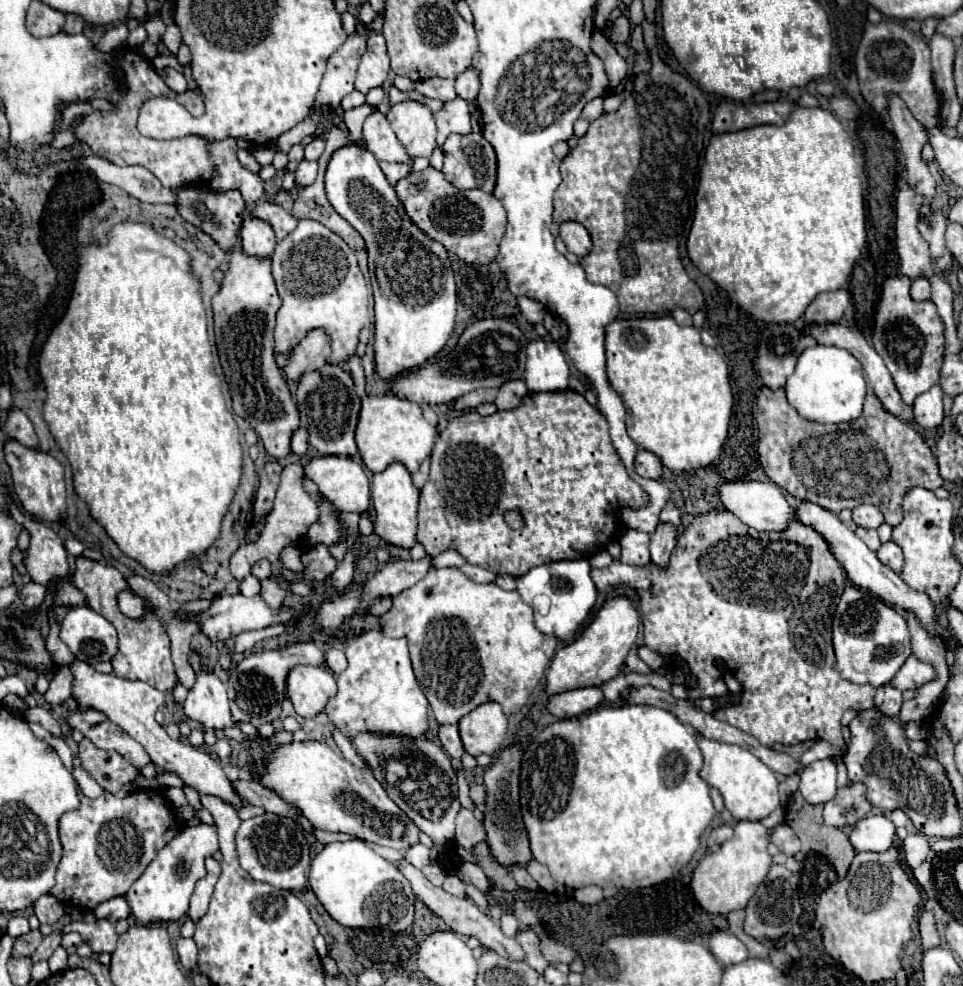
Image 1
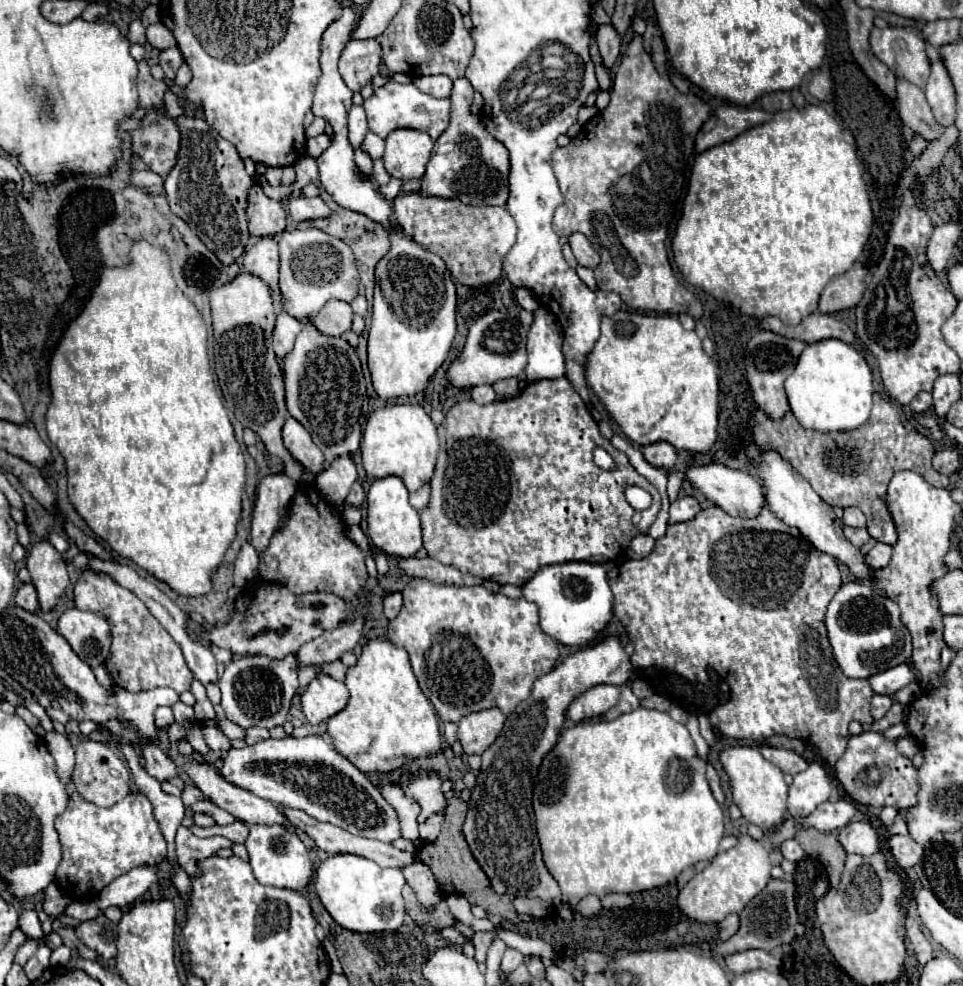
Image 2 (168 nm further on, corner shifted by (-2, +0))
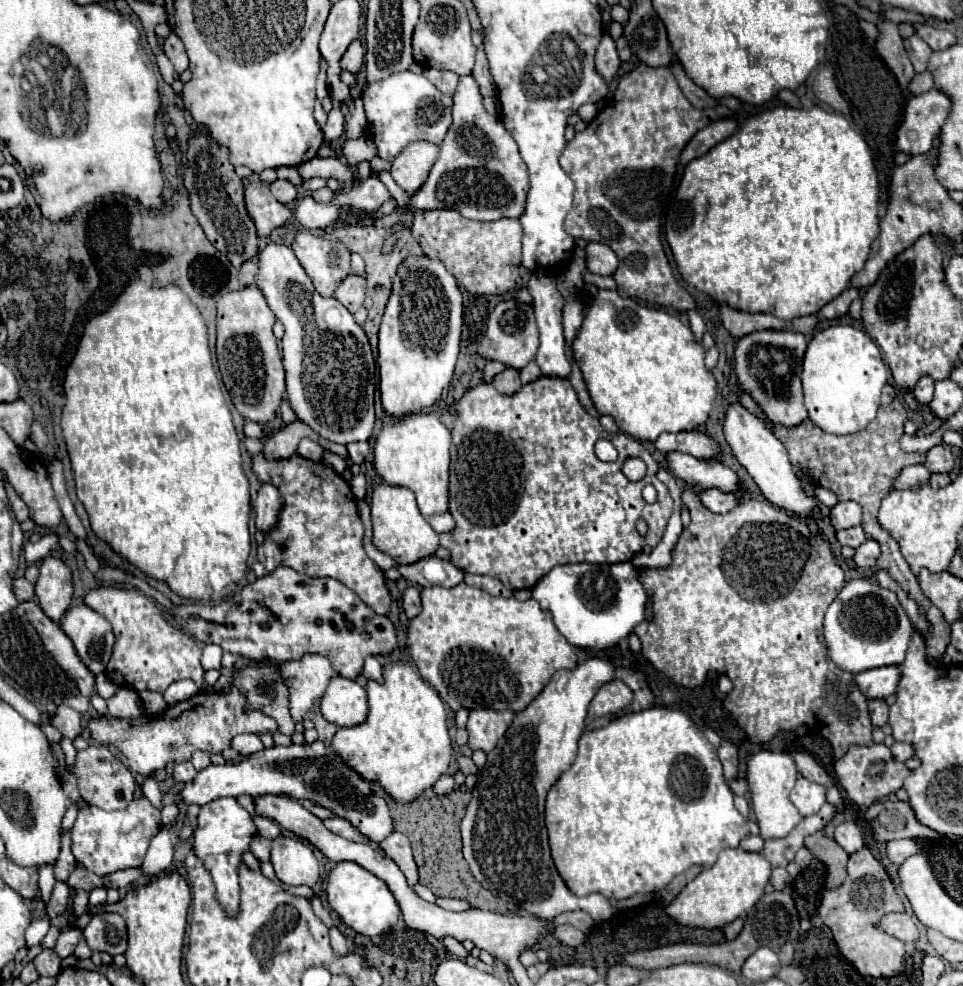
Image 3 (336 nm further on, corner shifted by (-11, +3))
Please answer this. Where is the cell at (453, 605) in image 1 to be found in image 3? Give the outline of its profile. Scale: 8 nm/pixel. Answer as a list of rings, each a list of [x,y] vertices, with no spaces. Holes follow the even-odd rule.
[[[461,582],[455,588],[423,588],[421,600],[423,610],[411,620],[409,626],[411,658],[415,660],[421,678],[435,686],[439,696],[451,706],[453,712],[459,708],[521,712],[545,688],[557,670],[573,670],[577,666],[575,648],[567,644],[567,640],[555,628],[551,614],[543,612],[533,598],[525,602],[515,598],[497,598]]]

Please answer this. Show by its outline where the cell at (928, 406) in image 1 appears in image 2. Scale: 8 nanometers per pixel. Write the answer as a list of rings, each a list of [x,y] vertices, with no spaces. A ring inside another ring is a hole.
[[[918,393],[912,403],[910,403],[910,409],[914,413],[926,413],[928,409],[932,409],[932,395],[930,393]]]

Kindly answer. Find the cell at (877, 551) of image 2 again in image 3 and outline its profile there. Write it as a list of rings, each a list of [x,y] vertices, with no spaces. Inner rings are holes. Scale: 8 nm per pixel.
[[[867,540],[867,542],[863,542],[863,544],[855,550],[853,562],[855,562],[859,568],[871,568],[871,566],[877,562],[879,554],[881,554],[879,544],[875,544],[875,540]]]

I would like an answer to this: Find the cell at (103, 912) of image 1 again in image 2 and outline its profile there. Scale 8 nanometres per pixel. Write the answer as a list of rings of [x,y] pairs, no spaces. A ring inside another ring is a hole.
[[[156,865],[154,867],[136,867],[134,871],[120,875],[108,887],[104,887],[100,891],[100,895],[96,897],[96,905],[102,911],[106,911],[108,907],[126,909],[138,897],[142,897],[154,881],[156,881]]]

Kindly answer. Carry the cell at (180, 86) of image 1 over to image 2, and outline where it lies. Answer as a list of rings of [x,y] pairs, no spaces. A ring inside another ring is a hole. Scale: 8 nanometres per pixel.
[[[170,47],[170,49],[166,49],[166,51],[160,53],[160,67],[164,69],[164,73],[166,73],[166,77],[170,81],[176,79],[176,71],[182,65],[182,61],[184,59],[182,59],[182,53],[180,53],[178,47]]]

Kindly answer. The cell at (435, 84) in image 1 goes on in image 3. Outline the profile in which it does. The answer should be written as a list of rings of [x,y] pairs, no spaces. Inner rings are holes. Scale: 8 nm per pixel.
[[[427,68],[423,70],[423,74],[443,92],[443,94],[453,94],[455,92],[455,86],[459,82],[459,76],[455,72],[449,72],[449,70],[435,70],[435,68]]]

